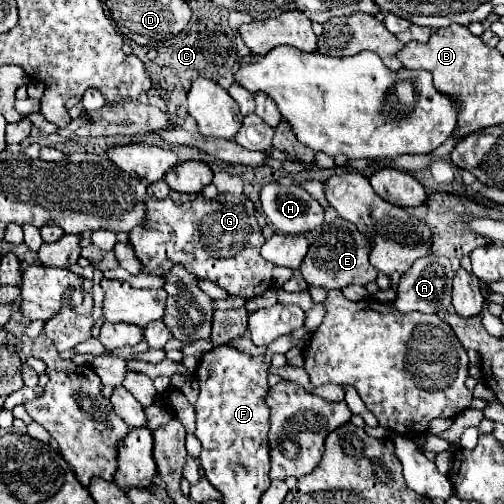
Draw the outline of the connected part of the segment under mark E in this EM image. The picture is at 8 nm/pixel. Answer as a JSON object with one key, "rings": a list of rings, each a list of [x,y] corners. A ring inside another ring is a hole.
{"rings":[[[336,217],[332,223],[320,225],[310,235],[310,249],[304,257],[300,271],[308,285],[322,285],[326,289],[342,289],[346,285],[366,285],[370,281],[376,281],[378,271],[368,261],[370,255],[370,243],[348,223],[346,219]]]}

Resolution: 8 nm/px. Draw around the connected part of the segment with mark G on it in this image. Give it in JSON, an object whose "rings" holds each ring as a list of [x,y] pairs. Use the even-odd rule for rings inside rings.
{"rings":[[[170,191],[162,201],[156,197],[146,201],[146,219],[144,227],[130,231],[130,243],[144,265],[144,273],[162,275],[180,263],[200,279],[210,279],[224,287],[230,295],[250,299],[270,289],[274,265],[260,257],[260,247],[266,239],[256,223],[252,201],[234,195],[206,199],[204,195]]]}

